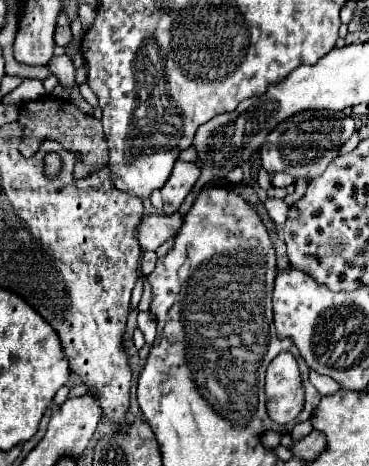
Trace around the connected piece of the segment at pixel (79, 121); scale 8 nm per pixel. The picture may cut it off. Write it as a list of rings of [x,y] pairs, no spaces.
[[[41,97],[37,101],[29,101],[29,103],[21,105],[21,113],[19,113],[17,121],[23,127],[23,141],[19,145],[19,151],[25,157],[35,155],[39,151],[41,141],[51,139],[51,141],[61,143],[67,151],[79,155],[79,159],[75,161],[75,171],[73,171],[73,175],[77,179],[87,177],[89,173],[95,173],[97,169],[107,165],[107,141],[103,137],[101,121],[95,119],[93,115],[85,115],[69,101],[61,101],[61,99],[53,99],[53,97]]]

